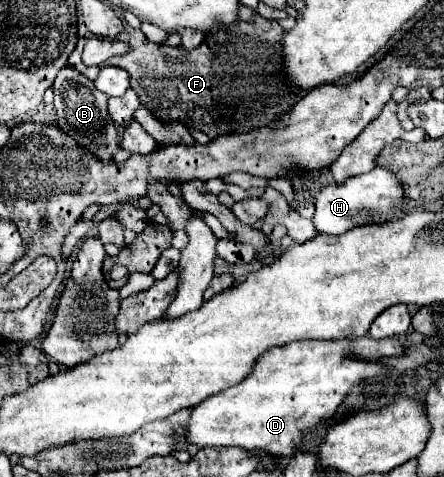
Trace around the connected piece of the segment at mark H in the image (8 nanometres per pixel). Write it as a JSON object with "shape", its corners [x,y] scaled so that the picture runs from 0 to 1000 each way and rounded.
{"shape":[[[856,348],[842,356],[811,365],[802,373],[784,373],[770,386],[734,386],[712,403],[712,449],[707,474],[721,491],[775,491],[797,474],[833,470],[833,465],[869,465],[901,444],[901,428],[914,423],[910,398],[896,373]]]}

